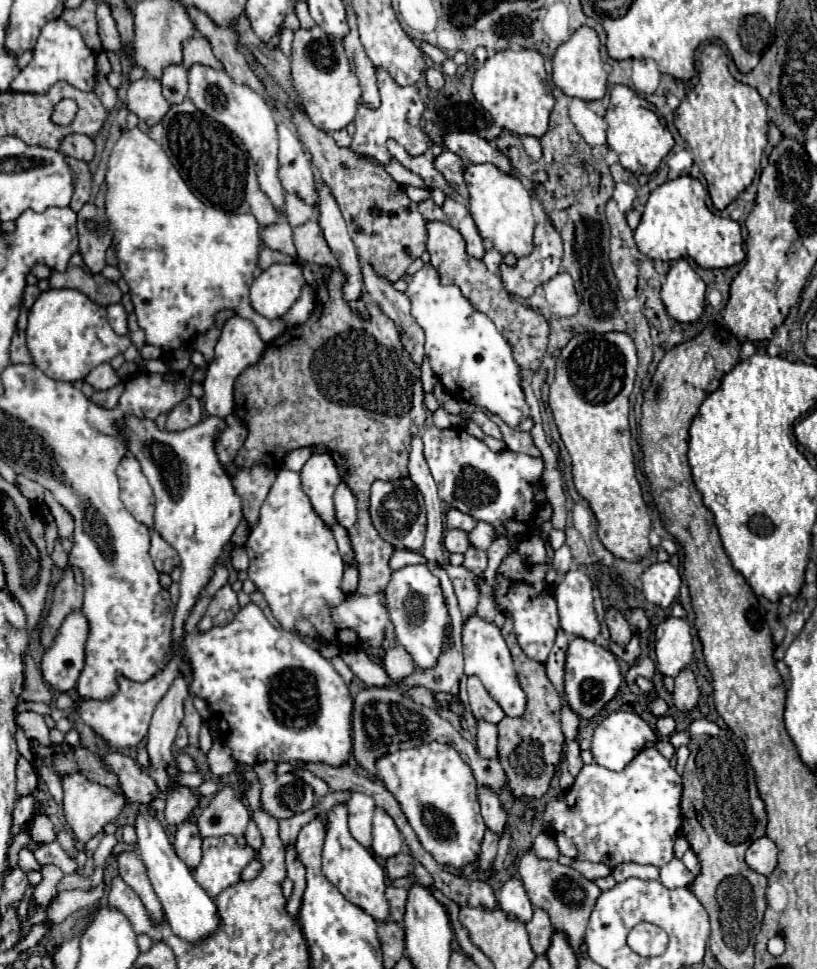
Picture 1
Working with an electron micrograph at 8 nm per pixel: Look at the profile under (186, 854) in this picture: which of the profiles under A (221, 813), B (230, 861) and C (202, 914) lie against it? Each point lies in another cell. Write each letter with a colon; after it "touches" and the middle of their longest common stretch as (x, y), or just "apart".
A: touches (199, 829)
B: touches (201, 855)
C: touches (179, 856)

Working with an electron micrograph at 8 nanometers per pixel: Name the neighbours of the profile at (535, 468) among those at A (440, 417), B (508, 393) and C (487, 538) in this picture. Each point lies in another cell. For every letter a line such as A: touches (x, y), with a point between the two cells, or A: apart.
A: touches (445, 427)
B: apart
C: touches (489, 523)

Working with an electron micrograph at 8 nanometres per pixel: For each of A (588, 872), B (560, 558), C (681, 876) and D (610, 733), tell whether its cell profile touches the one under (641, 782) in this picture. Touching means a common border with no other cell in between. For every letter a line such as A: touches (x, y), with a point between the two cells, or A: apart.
A: touches (594, 862)
B: apart
C: touches (667, 862)
D: touches (620, 769)

